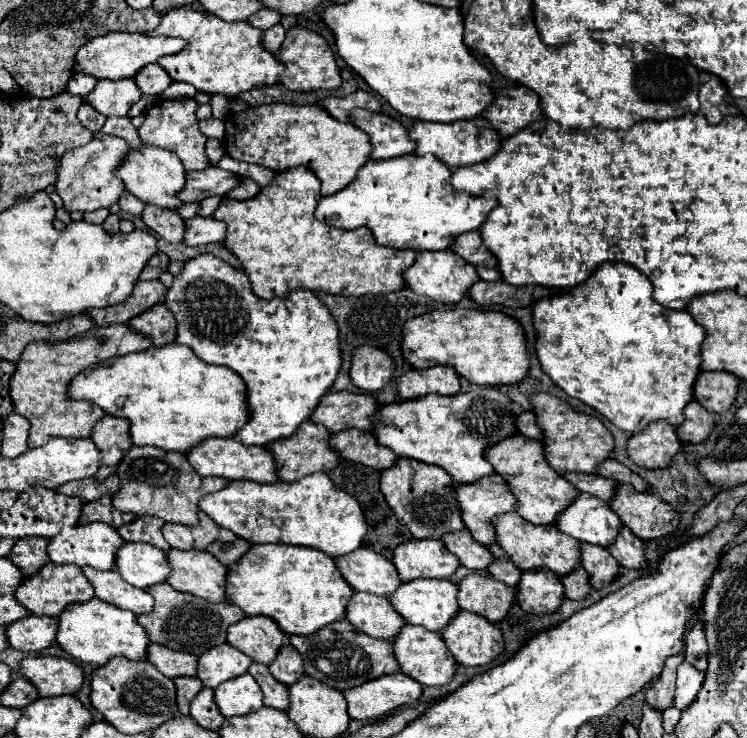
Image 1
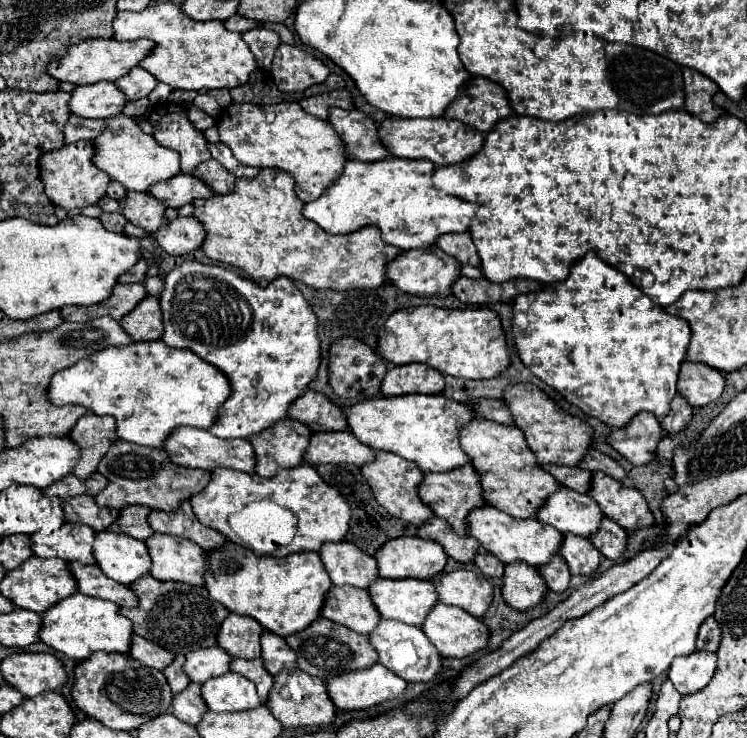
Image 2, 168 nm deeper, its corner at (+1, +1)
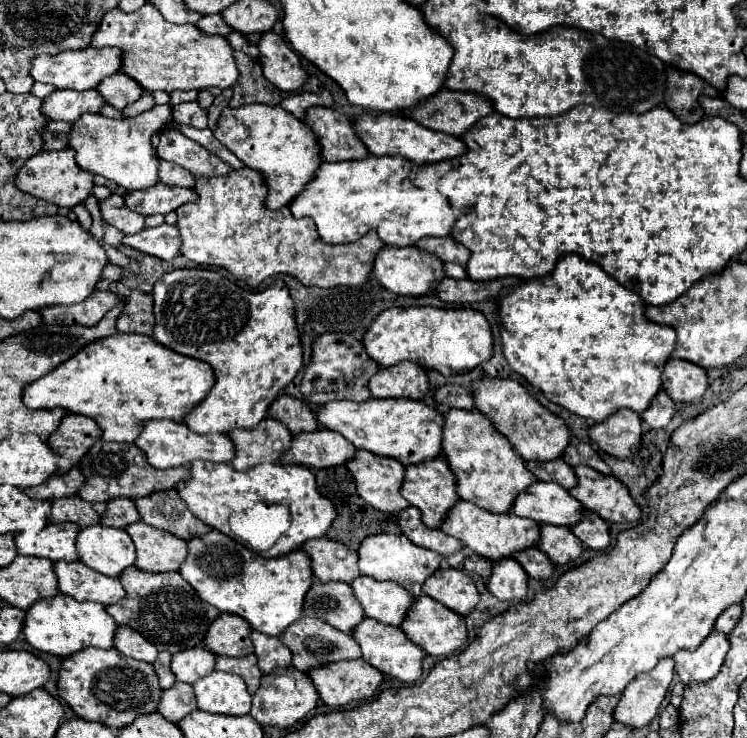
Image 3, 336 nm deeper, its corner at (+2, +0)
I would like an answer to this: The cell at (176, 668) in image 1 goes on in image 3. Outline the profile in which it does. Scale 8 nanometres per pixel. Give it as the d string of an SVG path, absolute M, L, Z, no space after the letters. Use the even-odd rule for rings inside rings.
M118 625L118 631L114 635L114 649L118 649L126 657L134 657L148 663L154 663L158 653L158 649L152 643L148 643L142 635L138 635L138 631L122 625Z

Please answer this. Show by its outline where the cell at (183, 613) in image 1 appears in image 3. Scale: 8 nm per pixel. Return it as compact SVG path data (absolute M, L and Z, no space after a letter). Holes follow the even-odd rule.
M128 567L118 579L126 597L106 607L118 625L134 627L134 631L144 635L160 651L178 653L204 645L202 639L206 635L206 627L220 615L220 611L202 601L198 593L194 593L194 589L180 577L180 573L146 573L136 567Z

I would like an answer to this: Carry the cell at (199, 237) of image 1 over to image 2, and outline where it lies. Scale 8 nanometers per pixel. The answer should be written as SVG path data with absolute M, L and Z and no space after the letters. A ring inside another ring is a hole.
M179 216L161 230L157 230L153 236L167 254L183 256L201 248L205 238L205 226L195 216L189 218Z

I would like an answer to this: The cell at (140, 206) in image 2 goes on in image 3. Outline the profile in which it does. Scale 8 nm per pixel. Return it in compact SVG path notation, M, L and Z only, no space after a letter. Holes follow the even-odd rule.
M112 193L108 199L100 203L100 213L108 225L120 229L124 235L134 235L144 229L144 217L126 209L124 197L116 193Z

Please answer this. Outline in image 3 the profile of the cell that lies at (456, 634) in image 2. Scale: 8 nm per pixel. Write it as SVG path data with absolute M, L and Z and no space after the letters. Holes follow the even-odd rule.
M420 595L420 597L414 599L414 607L406 615L400 629L406 633L406 637L412 643L422 647L422 651L428 653L428 655L446 657L446 655L452 655L452 653L460 651L468 643L468 629L466 629L464 617L450 611L448 607L444 607L442 603L438 603L436 599L426 597L426 595Z

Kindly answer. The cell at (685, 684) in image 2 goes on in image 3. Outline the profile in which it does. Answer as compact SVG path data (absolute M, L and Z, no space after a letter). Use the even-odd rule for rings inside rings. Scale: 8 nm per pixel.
M712 631L702 645L698 645L698 651L678 651L678 655L674 655L678 679L682 683L712 679L720 671L728 647L728 637Z

